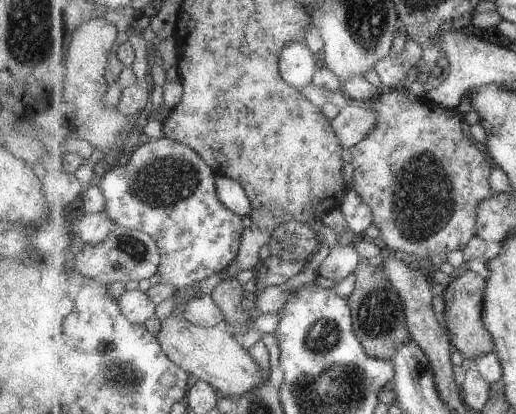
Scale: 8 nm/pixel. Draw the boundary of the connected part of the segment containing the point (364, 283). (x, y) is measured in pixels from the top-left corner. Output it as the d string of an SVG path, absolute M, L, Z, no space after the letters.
M383 256L375 257L375 259L362 259L354 272L356 286L348 297L348 301L352 307L353 327L368 355L375 359L393 361L397 347L401 347L403 343L409 343L413 337L406 323L405 303L387 277L386 261L386 257Z

